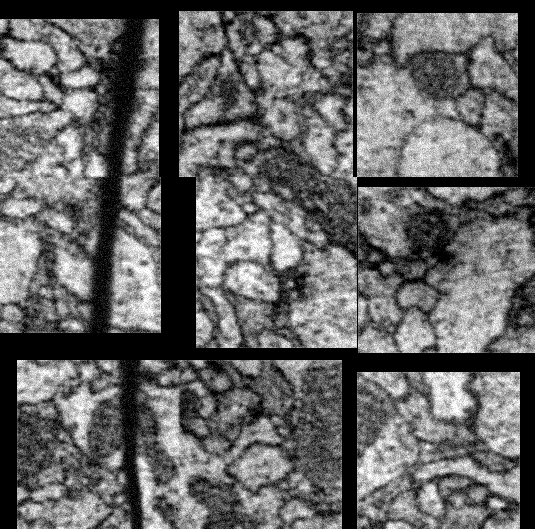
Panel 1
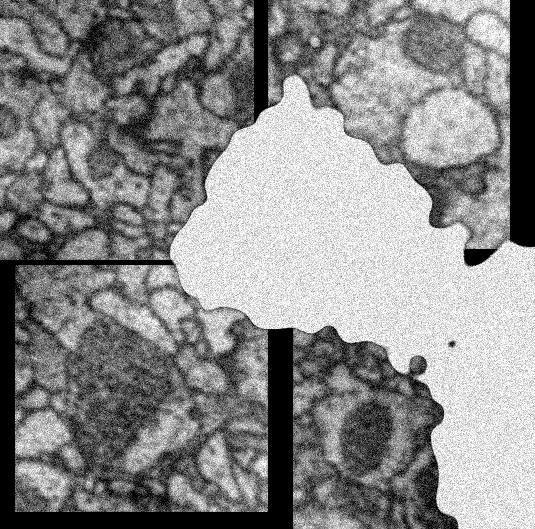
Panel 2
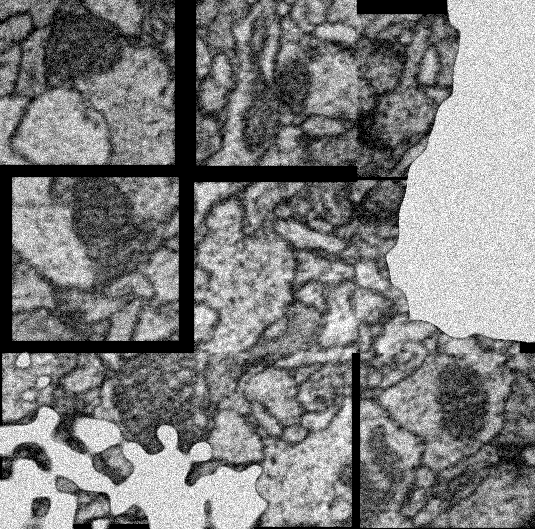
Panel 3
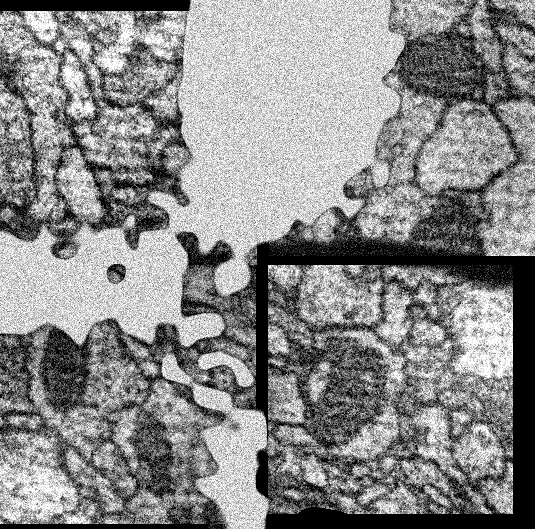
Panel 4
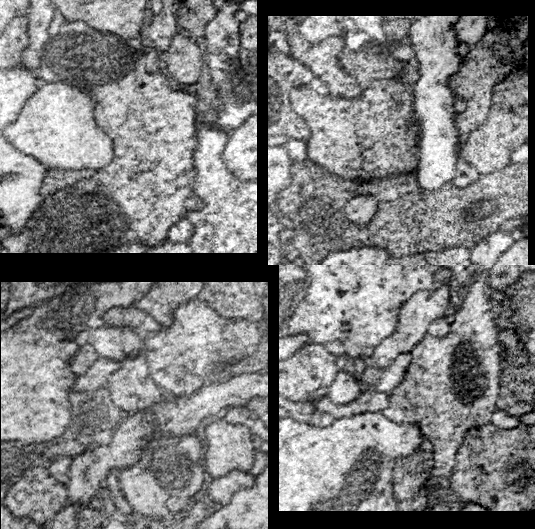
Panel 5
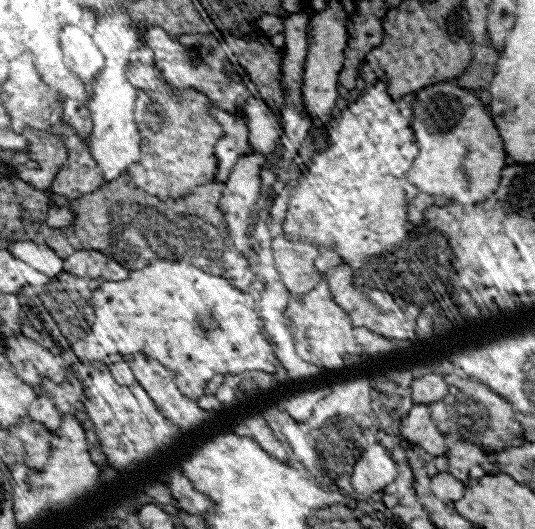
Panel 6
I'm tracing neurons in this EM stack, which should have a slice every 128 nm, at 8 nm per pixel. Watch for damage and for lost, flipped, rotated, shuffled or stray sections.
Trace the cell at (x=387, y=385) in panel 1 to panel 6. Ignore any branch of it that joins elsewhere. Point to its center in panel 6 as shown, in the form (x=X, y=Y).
(x=322, y=333)

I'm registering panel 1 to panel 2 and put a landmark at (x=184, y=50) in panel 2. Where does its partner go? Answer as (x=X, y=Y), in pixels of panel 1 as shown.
(x=146, y=72)

